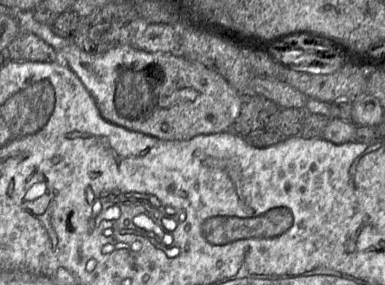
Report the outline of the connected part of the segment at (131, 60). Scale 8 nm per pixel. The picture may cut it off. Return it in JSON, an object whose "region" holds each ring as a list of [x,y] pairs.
{"region":[[[72,42],[66,44],[58,52],[59,62],[55,63],[66,64],[78,76],[83,85],[94,98],[101,116],[105,120],[115,125],[124,127],[125,129],[142,132],[163,140],[188,140],[200,134],[231,131],[232,125],[239,115],[242,102],[242,95],[238,93],[227,82],[227,80],[216,71],[211,70],[200,63],[190,61],[184,58],[183,56],[175,56],[171,53],[165,52],[145,52],[130,45],[113,47],[102,54],[89,54],[81,50]]]}

